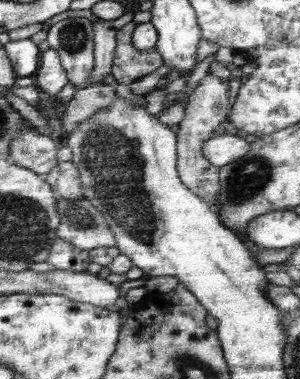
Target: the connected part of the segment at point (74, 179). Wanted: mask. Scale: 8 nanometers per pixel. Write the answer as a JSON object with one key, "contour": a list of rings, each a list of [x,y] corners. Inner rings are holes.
{"contour":[[[72,161],[59,162],[44,178],[50,182],[57,198],[72,202],[84,198],[79,168]]]}

